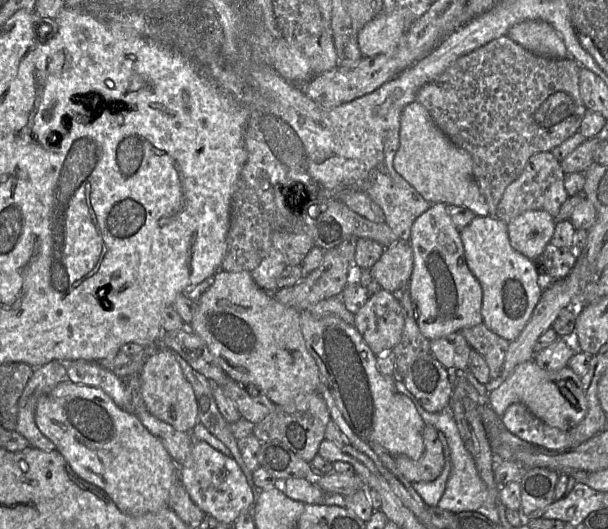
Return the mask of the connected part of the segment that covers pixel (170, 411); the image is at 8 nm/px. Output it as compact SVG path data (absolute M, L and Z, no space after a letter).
M160 347L147 359L140 373L140 391L147 410L153 416L172 425L178 431L191 433L199 421L198 402L175 353L177 352L167 347Z

